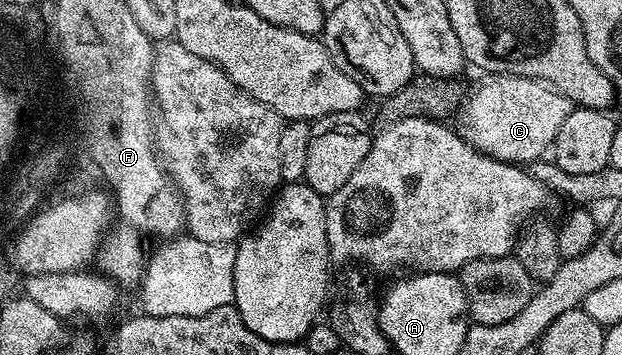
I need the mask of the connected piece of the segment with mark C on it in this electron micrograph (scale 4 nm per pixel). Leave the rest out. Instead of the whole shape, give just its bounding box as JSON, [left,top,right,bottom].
[455,74,574,165]

